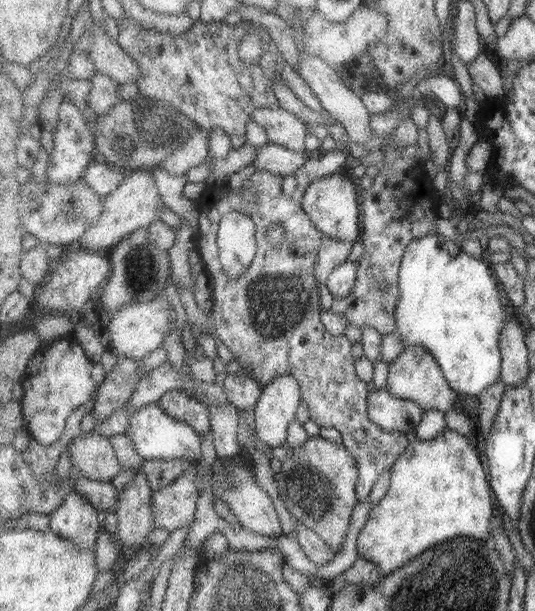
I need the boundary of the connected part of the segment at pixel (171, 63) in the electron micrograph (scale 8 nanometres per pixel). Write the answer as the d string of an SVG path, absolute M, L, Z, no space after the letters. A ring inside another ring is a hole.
M130 17L118 27L120 47L140 62L144 70L144 75L136 81L138 99L146 96L158 103L170 103L209 132L224 129L235 149L242 150L248 144L248 124L258 108L281 108L274 81L277 78L283 81L282 72L279 72L282 68L277 64L284 59L266 29L252 24L241 23L230 27L224 22L199 20L186 33L174 36L142 28L139 21ZM252 33L261 34L264 44L264 53L256 64L245 63L240 56L242 38Z

